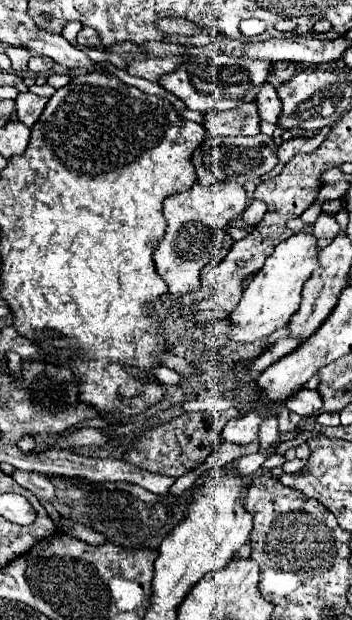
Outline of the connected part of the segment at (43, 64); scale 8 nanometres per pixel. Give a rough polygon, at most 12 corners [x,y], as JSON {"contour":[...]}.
{"contour":[[32,56],[28,70],[42,74],[54,66],[54,60],[46,56]]}

